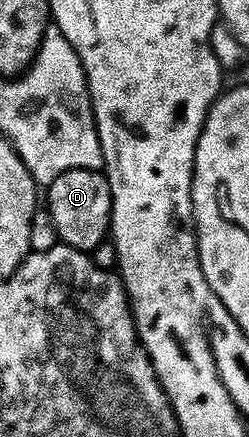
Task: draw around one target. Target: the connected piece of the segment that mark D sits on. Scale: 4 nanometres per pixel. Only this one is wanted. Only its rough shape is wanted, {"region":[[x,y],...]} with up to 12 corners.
{"region":[[97,170],[61,172],[45,208],[60,243],[94,252],[111,228]]}

